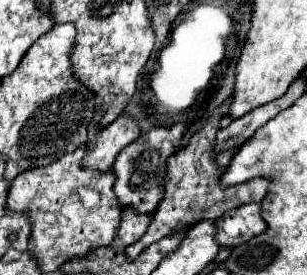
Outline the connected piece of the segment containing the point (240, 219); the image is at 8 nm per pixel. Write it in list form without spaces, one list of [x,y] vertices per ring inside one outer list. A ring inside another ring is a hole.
[[[246,203],[230,209],[216,221],[218,225],[218,243],[226,247],[236,247],[250,241],[252,237],[266,231],[266,221],[260,219],[260,203]]]

